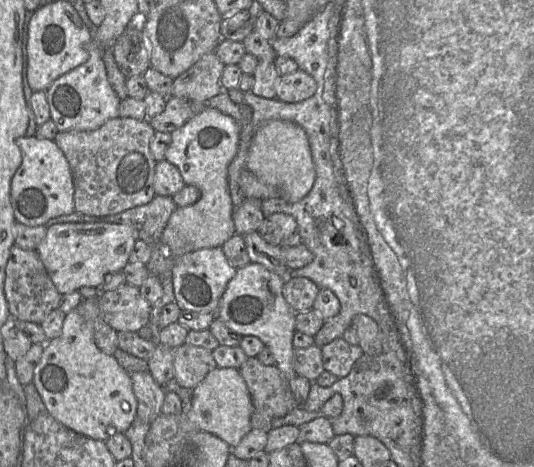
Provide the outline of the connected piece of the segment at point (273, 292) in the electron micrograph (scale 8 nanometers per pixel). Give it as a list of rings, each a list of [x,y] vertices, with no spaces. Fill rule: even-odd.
[[[250,262],[238,268],[221,296],[215,317],[241,336],[258,337],[269,348],[276,360],[275,365],[289,382],[297,374],[293,365],[293,335],[296,332],[295,315],[283,295],[285,278],[268,270],[259,263]]]

